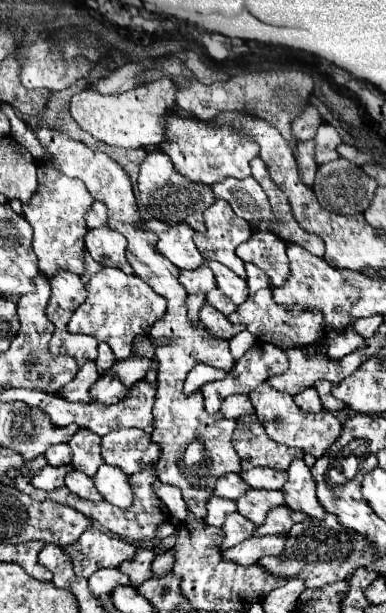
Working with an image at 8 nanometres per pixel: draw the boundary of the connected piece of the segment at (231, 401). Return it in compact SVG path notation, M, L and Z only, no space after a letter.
M229 395L221 405L221 413L227 419L235 419L235 417L243 417L243 415L253 413L253 405L249 401L249 395Z

